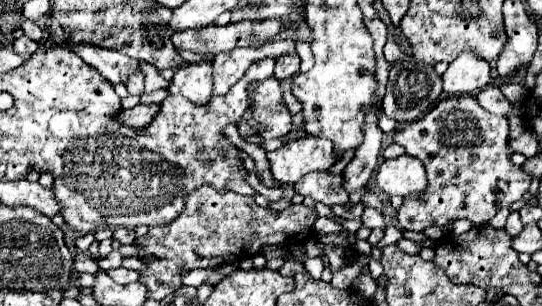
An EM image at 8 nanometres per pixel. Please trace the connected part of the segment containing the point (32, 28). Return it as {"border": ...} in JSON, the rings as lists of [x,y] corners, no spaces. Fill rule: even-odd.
{"border":[[[23,21],[21,29],[23,29],[23,33],[25,33],[29,39],[33,39],[33,41],[41,41],[41,39],[43,39],[43,29],[41,29],[37,23],[33,23],[33,21]]]}

